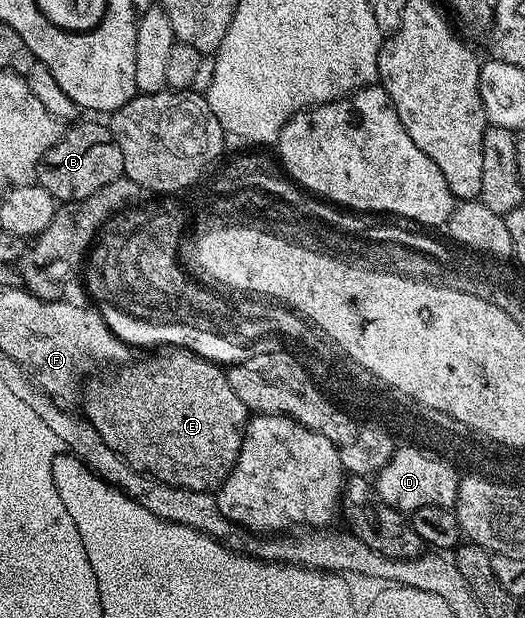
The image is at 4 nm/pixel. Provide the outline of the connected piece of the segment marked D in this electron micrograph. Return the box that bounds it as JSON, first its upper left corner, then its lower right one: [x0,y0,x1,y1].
[373,445,460,512]

